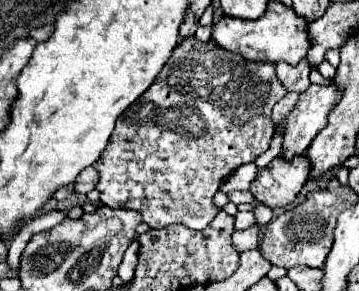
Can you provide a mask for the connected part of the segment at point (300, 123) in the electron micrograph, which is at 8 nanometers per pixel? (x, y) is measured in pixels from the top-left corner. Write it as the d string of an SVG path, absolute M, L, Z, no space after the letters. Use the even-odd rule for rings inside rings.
M310 85L298 99L296 107L286 115L284 125L276 125L276 131L282 129L282 157L292 161L296 155L302 155L314 137L328 123L328 113L332 111L334 101L340 97L336 85Z

